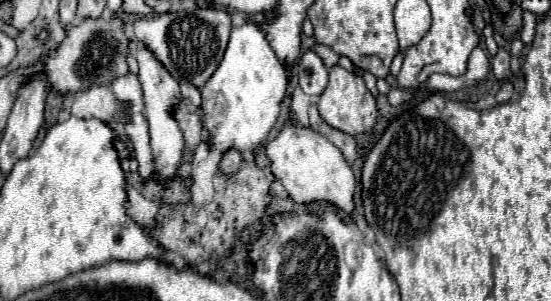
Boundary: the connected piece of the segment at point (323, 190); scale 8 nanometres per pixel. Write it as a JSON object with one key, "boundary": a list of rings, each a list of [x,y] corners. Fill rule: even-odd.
{"boundary":[[[285,124],[279,136],[273,142],[265,144],[265,154],[271,160],[271,172],[287,188],[291,200],[301,204],[319,200],[329,202],[347,214],[353,212],[355,174],[341,150],[335,144],[331,144],[325,136],[313,132],[311,128]]]}

